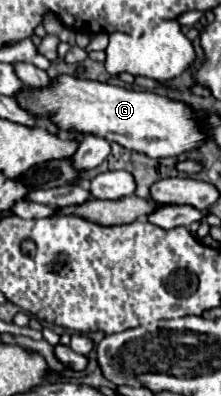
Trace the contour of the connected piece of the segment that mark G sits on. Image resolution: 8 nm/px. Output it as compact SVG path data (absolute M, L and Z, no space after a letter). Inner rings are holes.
M56 76L44 88L28 88L18 92L16 102L36 118L48 118L60 130L76 134L94 134L108 142L116 142L128 150L142 152L150 158L178 156L196 148L204 134L198 130L192 110L184 102L158 96L144 90L126 90L112 84L82 80L76 76Z

